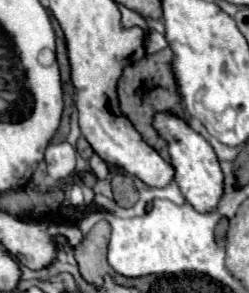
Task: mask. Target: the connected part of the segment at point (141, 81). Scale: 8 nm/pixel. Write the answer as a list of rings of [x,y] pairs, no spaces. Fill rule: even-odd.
[[[164,48],[156,54],[144,56],[142,60],[136,60],[124,68],[124,72],[118,80],[118,86],[116,86],[122,114],[134,124],[134,128],[140,132],[140,136],[158,152],[162,152],[164,148],[162,148],[162,138],[152,128],[154,112],[172,110],[172,112],[182,116],[182,108],[178,106],[178,102],[180,102],[178,92],[174,92],[174,76],[170,76],[170,60],[172,60],[170,48]]]

